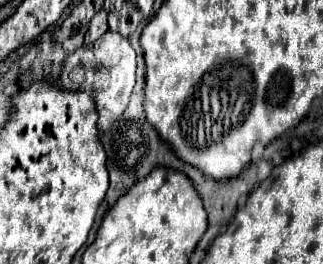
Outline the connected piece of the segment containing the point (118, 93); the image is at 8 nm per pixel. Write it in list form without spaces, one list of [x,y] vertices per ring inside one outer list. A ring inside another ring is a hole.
[[[107,31],[93,45],[83,45],[73,55],[67,55],[61,73],[63,89],[93,91],[97,113],[99,113],[99,121],[97,121],[99,131],[107,131],[113,125],[113,121],[117,121],[123,115],[133,85],[135,85],[135,49],[127,41],[127,37],[113,31]]]

